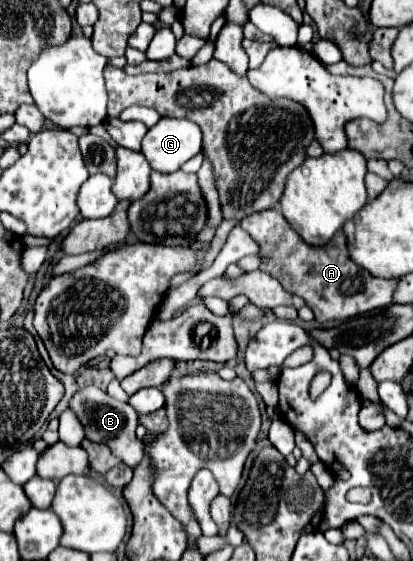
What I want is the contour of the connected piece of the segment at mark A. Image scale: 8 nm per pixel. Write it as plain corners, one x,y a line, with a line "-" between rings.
265,209
245,217
239,223
259,245
259,259
261,271
275,277
285,291
295,293
305,299
307,307
315,313
315,321
341,321
371,309
389,307
393,303
393,289
397,281
393,279
377,279
369,275
369,271
361,269
357,263
351,261
345,235
337,231
333,239
323,245
315,247
305,243
285,221
285,217
277,209

